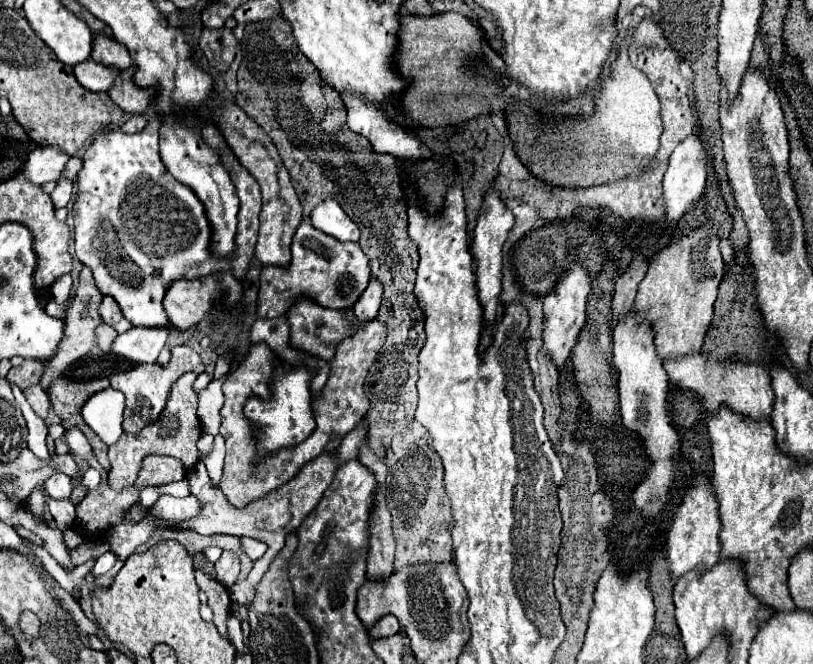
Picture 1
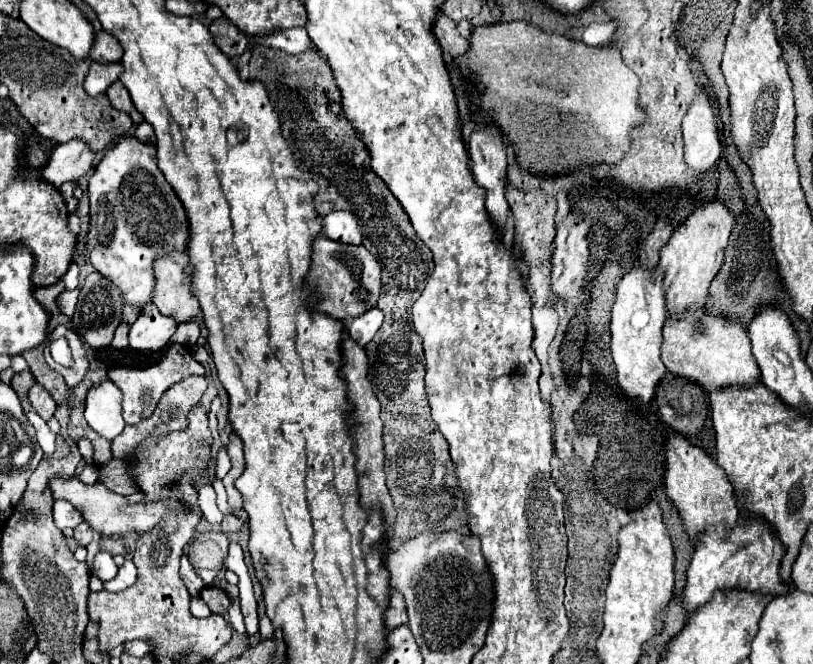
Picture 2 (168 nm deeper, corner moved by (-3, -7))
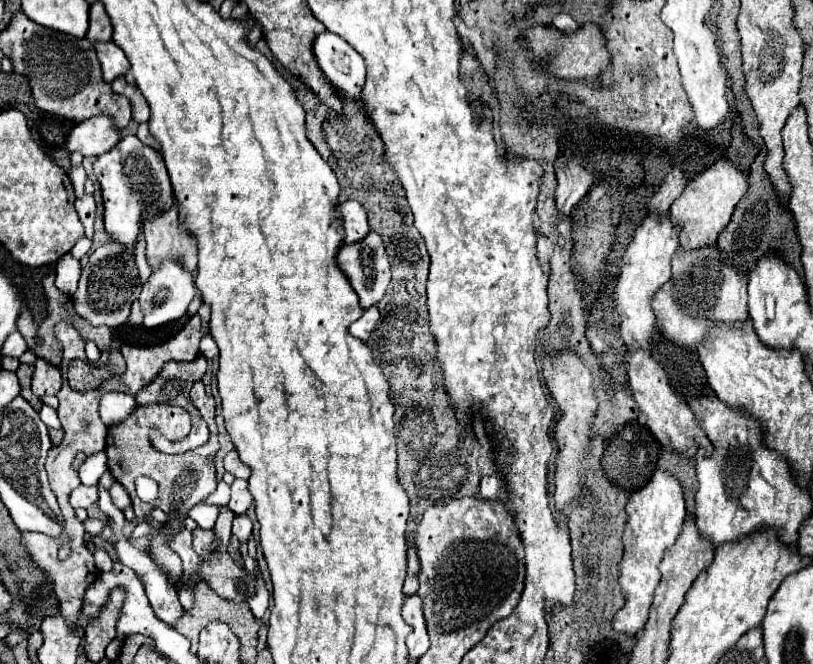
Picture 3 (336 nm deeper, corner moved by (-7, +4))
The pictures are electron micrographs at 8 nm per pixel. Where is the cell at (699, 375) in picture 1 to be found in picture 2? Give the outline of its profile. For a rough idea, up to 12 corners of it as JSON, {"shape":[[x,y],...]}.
{"shape":[[668,316],[662,362],[706,390],[760,380],[744,326]]}

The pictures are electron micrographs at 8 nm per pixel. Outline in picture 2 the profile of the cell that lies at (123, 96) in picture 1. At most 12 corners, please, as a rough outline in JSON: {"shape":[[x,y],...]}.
{"shape":[[120,80],[106,90],[110,104],[134,120],[142,116],[134,108],[128,90]]}

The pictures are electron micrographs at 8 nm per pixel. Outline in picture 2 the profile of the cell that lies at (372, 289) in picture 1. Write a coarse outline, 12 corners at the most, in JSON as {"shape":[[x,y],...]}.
{"shape":[[372,308],[350,322],[348,334],[366,346],[382,326],[382,310]]}

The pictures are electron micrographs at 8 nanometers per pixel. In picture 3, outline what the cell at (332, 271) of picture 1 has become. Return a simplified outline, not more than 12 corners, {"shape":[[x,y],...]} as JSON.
{"shape":[[378,233],[338,249],[336,261],[362,309],[390,283]]}

